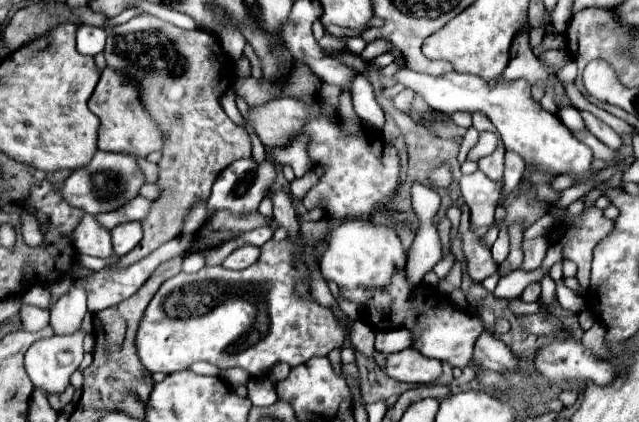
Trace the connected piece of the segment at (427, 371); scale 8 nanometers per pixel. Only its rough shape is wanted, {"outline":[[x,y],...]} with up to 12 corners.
{"outline":[[414,348],[386,356],[386,376],[430,384],[442,364]]}

